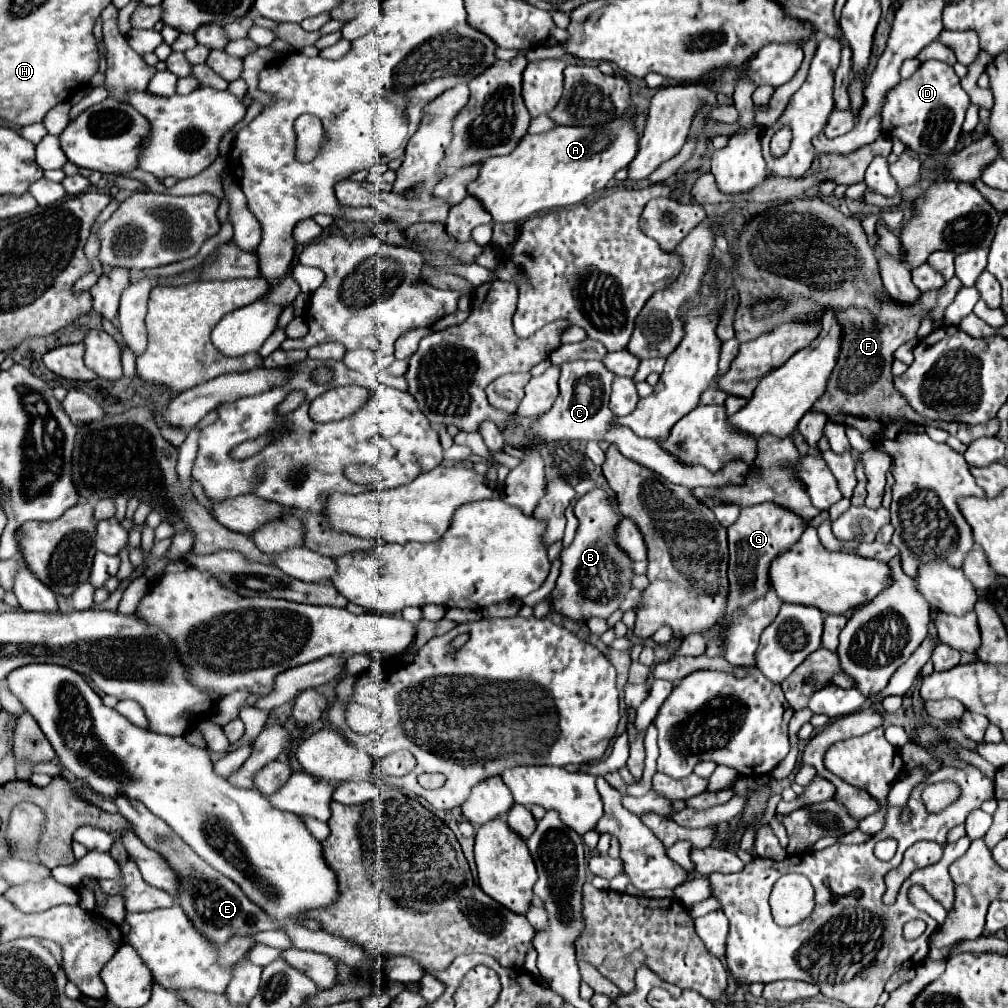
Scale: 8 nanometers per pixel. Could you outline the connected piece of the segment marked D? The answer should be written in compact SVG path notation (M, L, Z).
M926 60L908 80L902 80L888 92L882 106L882 134L896 134L916 154L950 154L958 146L968 106L970 98L962 90L960 78L956 76L954 68L938 60Z

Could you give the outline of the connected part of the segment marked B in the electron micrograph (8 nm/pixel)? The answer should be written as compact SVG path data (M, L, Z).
M594 488L584 496L576 498L574 514L578 518L578 530L574 542L562 550L562 568L556 580L556 588L550 592L548 602L552 610L568 620L586 622L588 618L608 618L618 610L626 592L632 588L632 560L624 556L624 550L618 548L614 540L614 530L622 520L616 506L608 500L608 494L602 488Z

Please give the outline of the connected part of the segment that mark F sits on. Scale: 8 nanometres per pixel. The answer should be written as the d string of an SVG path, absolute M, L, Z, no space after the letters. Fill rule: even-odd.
M800 198L758 214L744 228L744 232L740 232L736 256L738 262L732 270L732 278L740 290L740 308L736 312L734 330L740 342L748 342L754 336L760 336L760 332L768 332L786 321L814 320L816 304L822 308L830 304L836 310L842 310L838 314L844 328L842 352L830 376L826 394L812 406L816 412L824 412L830 422L860 430L870 442L878 442L882 430L894 418L906 418L914 424L942 428L966 446L982 436L996 436L1000 428L996 418L986 424L972 426L918 416L892 384L892 362L896 348L916 338L918 326L926 316L932 320L932 328L938 328L938 320L944 318L944 310L952 304L962 286L956 276L940 290L924 292L914 306L902 308L892 300L888 302L888 298L878 304L874 296L882 292L884 286L874 248L868 244L860 220L844 216L838 208L822 202L820 198ZM770 300L784 300L788 303L788 309L764 318L754 318L750 314L754 304Z

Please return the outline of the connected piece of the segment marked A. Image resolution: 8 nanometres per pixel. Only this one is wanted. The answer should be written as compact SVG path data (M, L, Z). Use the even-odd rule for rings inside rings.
M618 118L602 126L558 126L550 132L524 136L524 140L520 140L520 144L508 156L496 156L492 160L486 160L480 166L478 178L472 180L466 190L492 214L494 222L524 222L538 212L574 206L584 202L592 192L604 190L606 184L614 178L614 174L634 160L636 152L638 134L634 132L632 120Z

